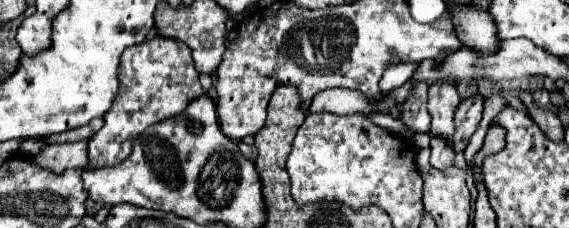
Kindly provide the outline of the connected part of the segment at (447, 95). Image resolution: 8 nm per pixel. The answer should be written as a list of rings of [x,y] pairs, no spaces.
[[[435,84],[429,88],[427,110],[431,114],[431,134],[453,144],[455,110],[461,104],[455,84]]]

